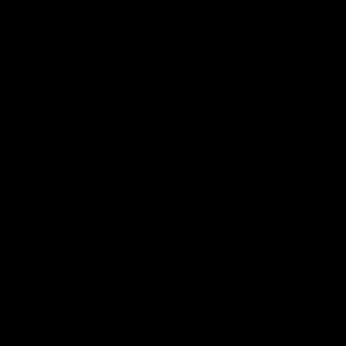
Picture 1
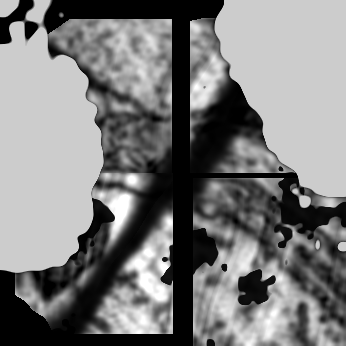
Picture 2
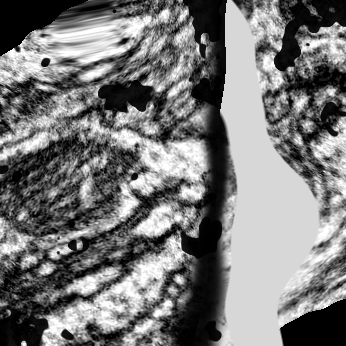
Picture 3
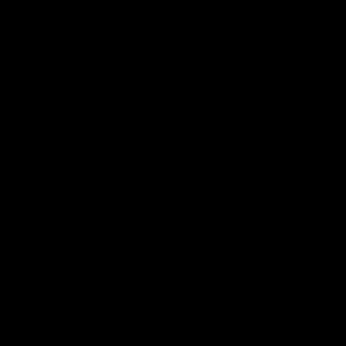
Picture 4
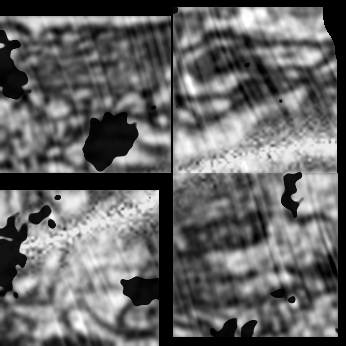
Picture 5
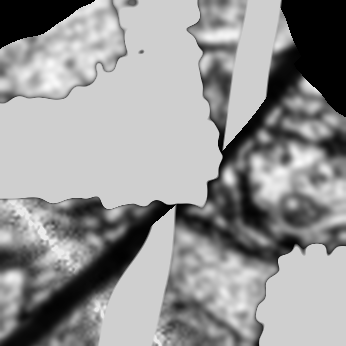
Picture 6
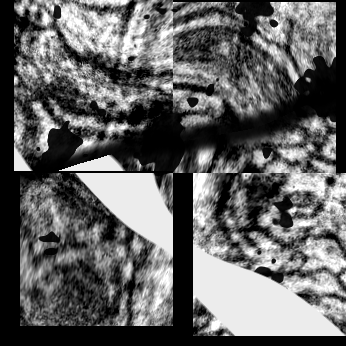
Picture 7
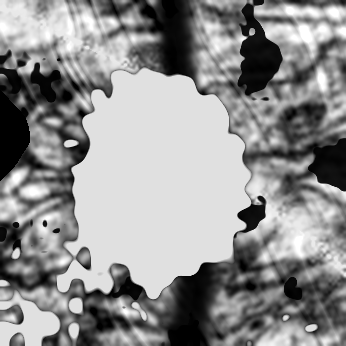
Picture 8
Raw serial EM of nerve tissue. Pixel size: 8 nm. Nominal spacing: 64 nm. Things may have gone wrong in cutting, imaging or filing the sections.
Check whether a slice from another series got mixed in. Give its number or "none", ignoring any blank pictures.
2

